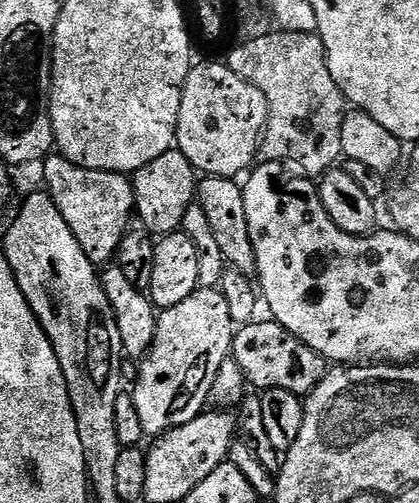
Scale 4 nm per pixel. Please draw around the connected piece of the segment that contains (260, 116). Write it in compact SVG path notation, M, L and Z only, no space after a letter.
M195 63L184 82L184 90L180 98L176 137L177 151L182 152L184 158L188 158L188 162L192 162L195 170L207 177L241 177L259 159L262 133L266 131L267 118L268 102L264 98L264 94L260 94L260 90L256 90L256 86L252 86L252 82L240 78L240 74L232 71L229 63Z

